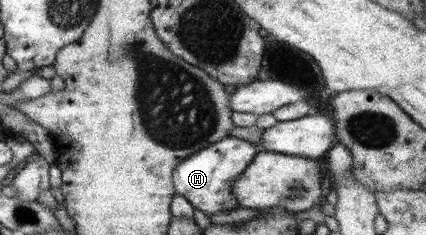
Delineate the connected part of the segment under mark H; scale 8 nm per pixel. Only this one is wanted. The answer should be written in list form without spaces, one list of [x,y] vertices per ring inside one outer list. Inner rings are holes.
[[[229,135],[207,148],[188,156],[172,172],[176,194],[184,196],[197,210],[211,217],[217,212],[227,212],[238,207],[238,200],[232,193],[239,175],[251,164],[258,153],[258,146],[246,140]]]

